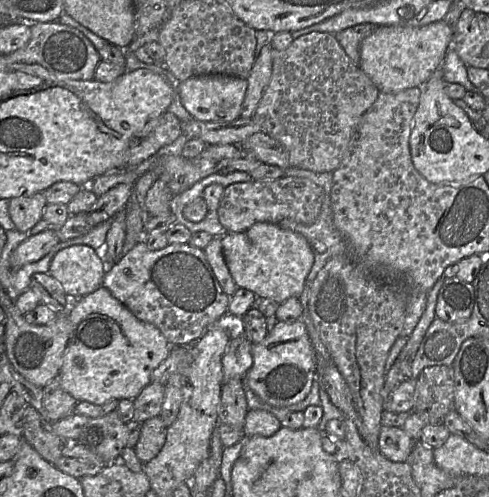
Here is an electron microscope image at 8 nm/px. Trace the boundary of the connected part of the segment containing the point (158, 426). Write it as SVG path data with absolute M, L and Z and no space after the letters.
M160 416L142 423L139 439L134 447L137 458L146 464L161 451L167 434L167 427Z

